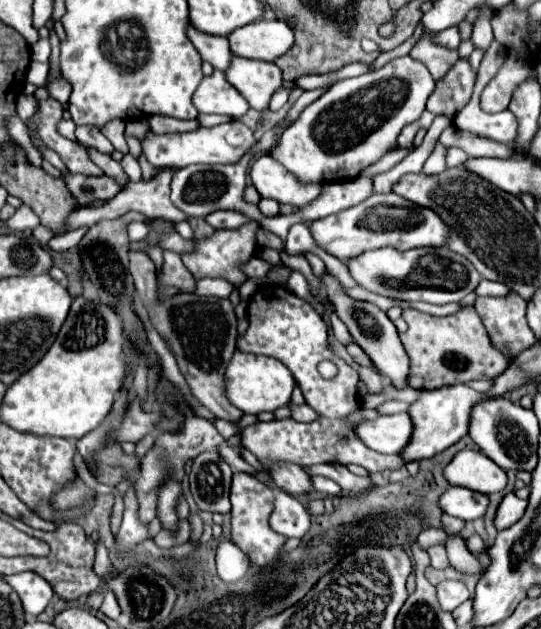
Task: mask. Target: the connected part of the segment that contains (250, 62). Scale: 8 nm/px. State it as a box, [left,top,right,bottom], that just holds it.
[226,55,282,109]

